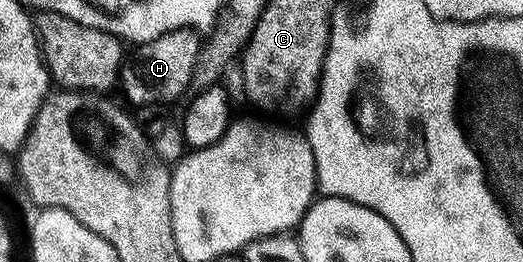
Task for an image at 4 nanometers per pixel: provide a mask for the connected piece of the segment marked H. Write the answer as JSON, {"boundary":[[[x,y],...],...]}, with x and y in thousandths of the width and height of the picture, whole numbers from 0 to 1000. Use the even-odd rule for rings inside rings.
{"boundary":[[[354,118],[314,126],[294,156],[266,168],[254,187],[256,218],[229,260],[229,340],[252,393],[325,397],[365,347],[373,218],[356,202],[356,134]]]}

